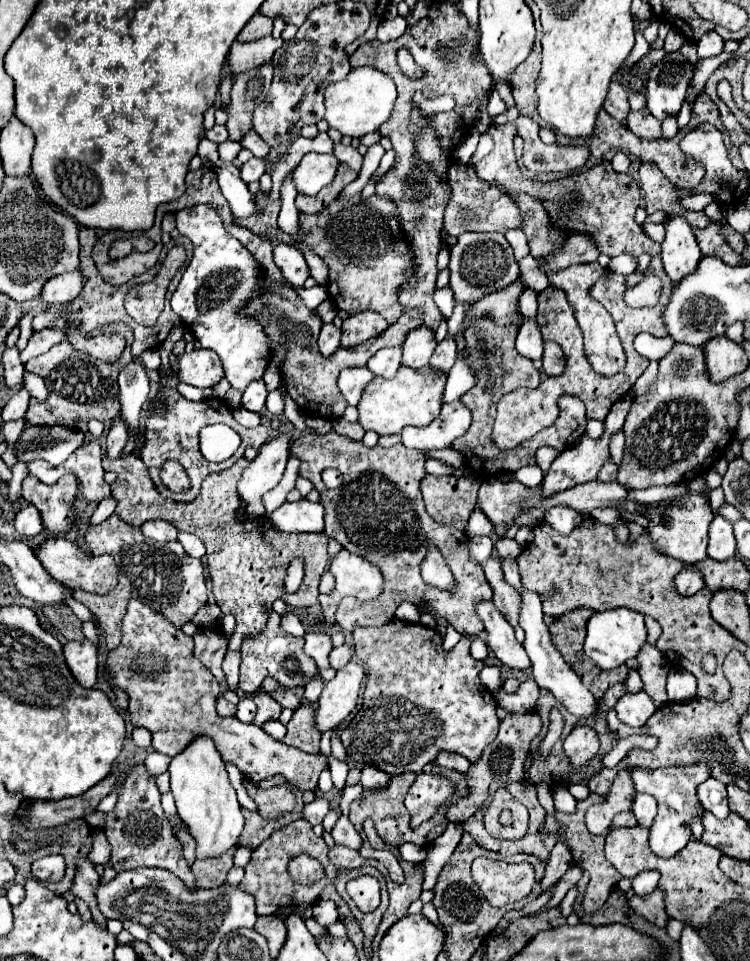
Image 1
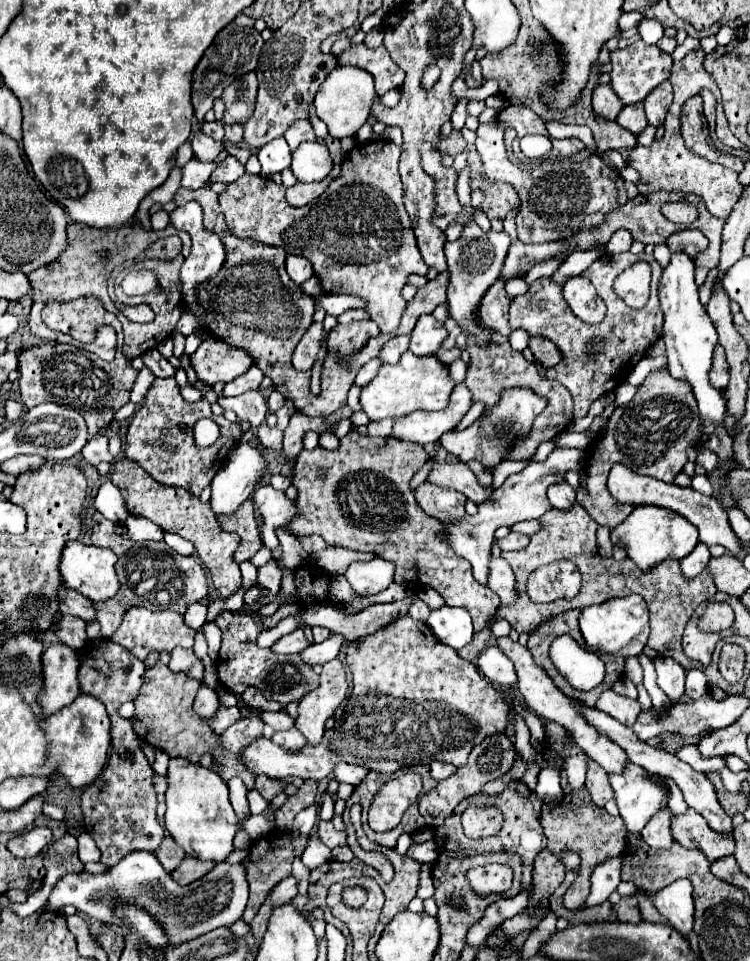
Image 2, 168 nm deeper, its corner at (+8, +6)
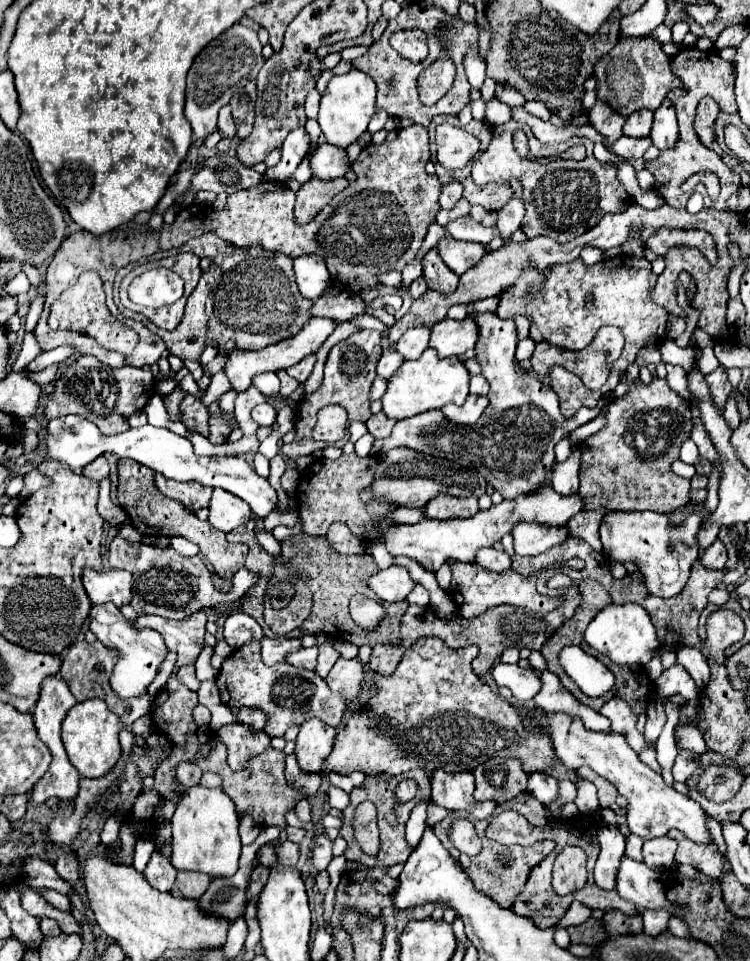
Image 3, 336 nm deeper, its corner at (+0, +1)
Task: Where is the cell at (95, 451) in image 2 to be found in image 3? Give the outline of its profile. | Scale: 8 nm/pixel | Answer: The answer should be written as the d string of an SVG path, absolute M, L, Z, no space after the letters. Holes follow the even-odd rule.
M100 455L98 459L94 459L92 463L88 463L84 467L84 475L90 477L90 479L96 479L96 481L106 477L108 473L110 473L110 465L108 465L108 459L104 455Z

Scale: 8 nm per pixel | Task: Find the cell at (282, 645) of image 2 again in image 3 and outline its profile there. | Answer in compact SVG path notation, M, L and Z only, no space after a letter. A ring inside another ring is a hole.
M264 637L262 639L262 661L268 665L274 665L274 663L286 661L286 655L292 651L298 651L298 649L302 649L300 639L286 639L286 637L268 639L268 637Z

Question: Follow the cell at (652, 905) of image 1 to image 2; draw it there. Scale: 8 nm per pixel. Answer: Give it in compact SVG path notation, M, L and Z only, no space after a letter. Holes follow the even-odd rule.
M620 898L618 904L612 906L618 920L620 922L632 922L632 924L638 924L642 920L640 916L640 910L638 910L638 900L636 898Z

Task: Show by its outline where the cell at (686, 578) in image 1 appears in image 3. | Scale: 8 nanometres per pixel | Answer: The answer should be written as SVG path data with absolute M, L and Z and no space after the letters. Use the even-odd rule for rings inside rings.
M716 539L710 547L706 547L706 549L702 551L702 555L700 555L698 561L700 561L700 565L706 567L706 569L724 569L726 557L728 557L728 553L726 553L724 543L722 543L720 539Z

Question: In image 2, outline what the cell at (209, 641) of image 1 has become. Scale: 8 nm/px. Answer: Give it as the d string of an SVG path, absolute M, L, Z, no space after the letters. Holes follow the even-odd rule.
M174 648L172 650L172 660L170 660L170 670L172 672L184 672L188 674L190 678L196 678L196 680L202 680L202 674L204 674L204 666L202 662L196 658L196 654L188 648Z

